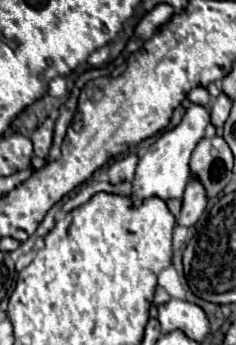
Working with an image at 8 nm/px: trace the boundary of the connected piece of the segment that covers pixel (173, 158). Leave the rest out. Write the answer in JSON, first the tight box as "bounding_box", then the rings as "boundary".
{"bounding_box":[130,105,210,207],"boundary":[[[190,105],[182,123],[166,133],[162,133],[146,151],[146,155],[140,157],[138,167],[134,171],[134,179],[132,179],[132,193],[130,193],[130,201],[132,207],[138,207],[144,199],[148,197],[158,197],[162,201],[166,199],[182,199],[182,191],[190,179],[190,169],[188,169],[188,161],[190,155],[194,151],[194,147],[198,145],[198,141],[204,137],[204,129],[210,123],[210,115],[204,107],[200,105]]]}

